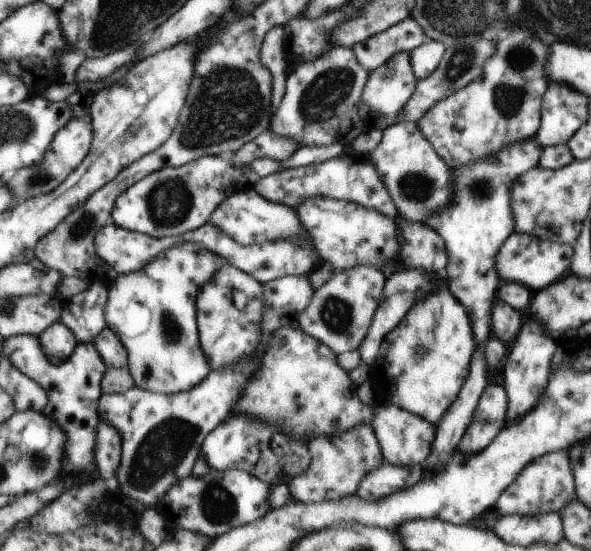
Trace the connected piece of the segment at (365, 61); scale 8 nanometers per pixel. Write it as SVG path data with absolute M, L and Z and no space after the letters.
M408 18L351 48L362 67L368 72L374 72L398 56L398 53L412 52L427 40L426 31L418 25L417 20Z

